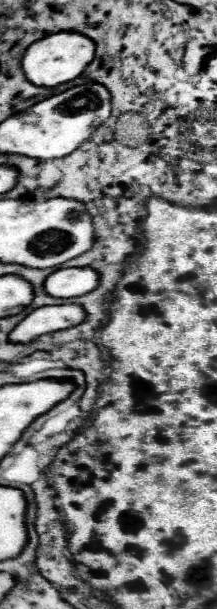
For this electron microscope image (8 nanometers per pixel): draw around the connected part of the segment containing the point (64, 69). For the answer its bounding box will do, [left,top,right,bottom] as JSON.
[21,32,95,86]

